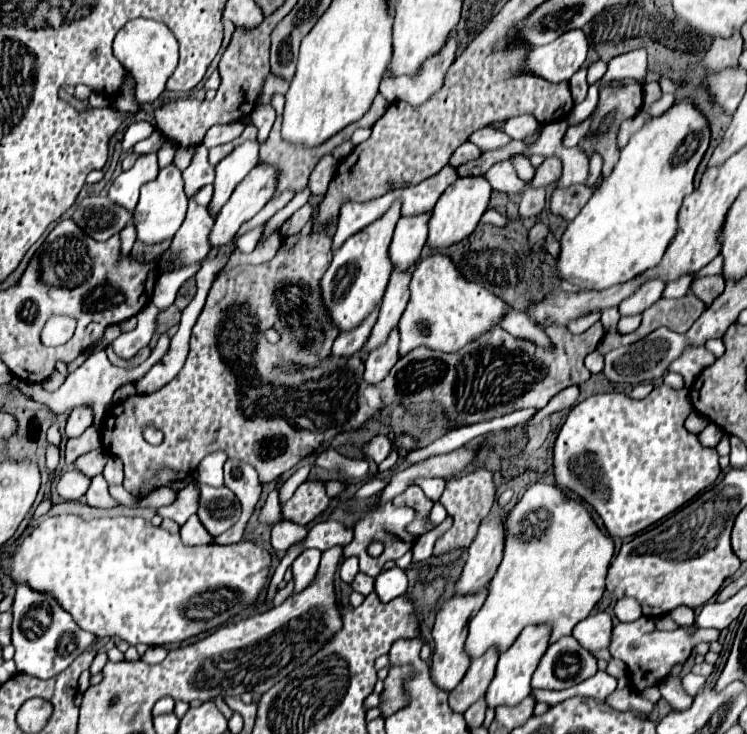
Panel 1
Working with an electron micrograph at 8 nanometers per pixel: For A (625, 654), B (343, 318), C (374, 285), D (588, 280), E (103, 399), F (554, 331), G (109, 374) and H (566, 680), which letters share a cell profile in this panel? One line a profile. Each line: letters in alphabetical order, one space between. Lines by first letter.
A
B C
D
E G
F
H

